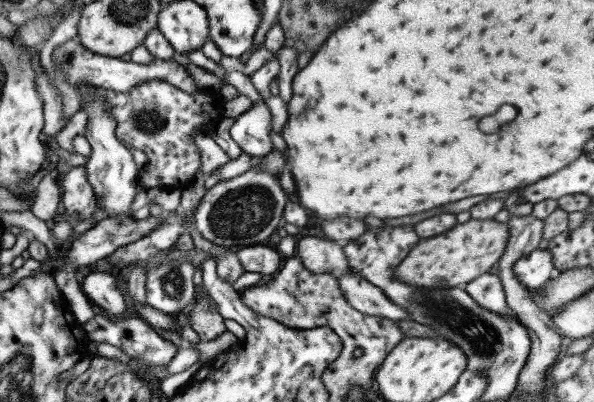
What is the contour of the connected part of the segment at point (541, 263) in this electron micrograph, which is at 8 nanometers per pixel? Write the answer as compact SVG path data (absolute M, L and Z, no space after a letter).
M536 248L522 255L514 262L512 273L528 289L542 287L555 275L550 251Z

